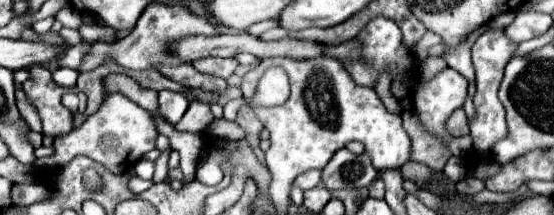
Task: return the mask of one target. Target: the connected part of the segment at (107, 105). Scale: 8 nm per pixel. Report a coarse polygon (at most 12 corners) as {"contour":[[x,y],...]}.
{"contour":[[111,93],[83,125],[55,139],[39,169],[77,155],[113,173],[155,149],[153,115]]}

